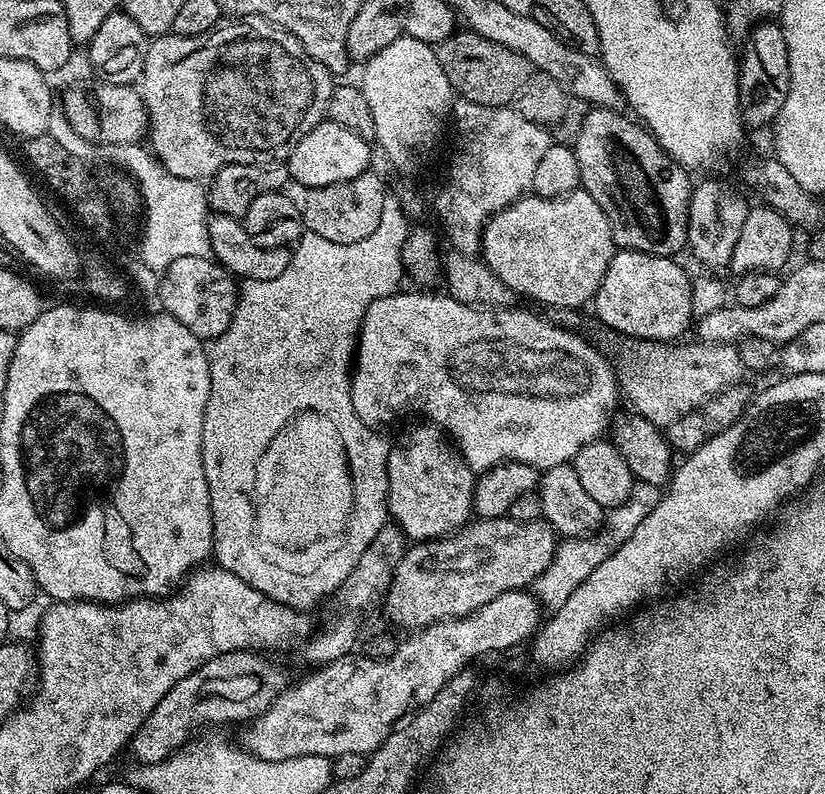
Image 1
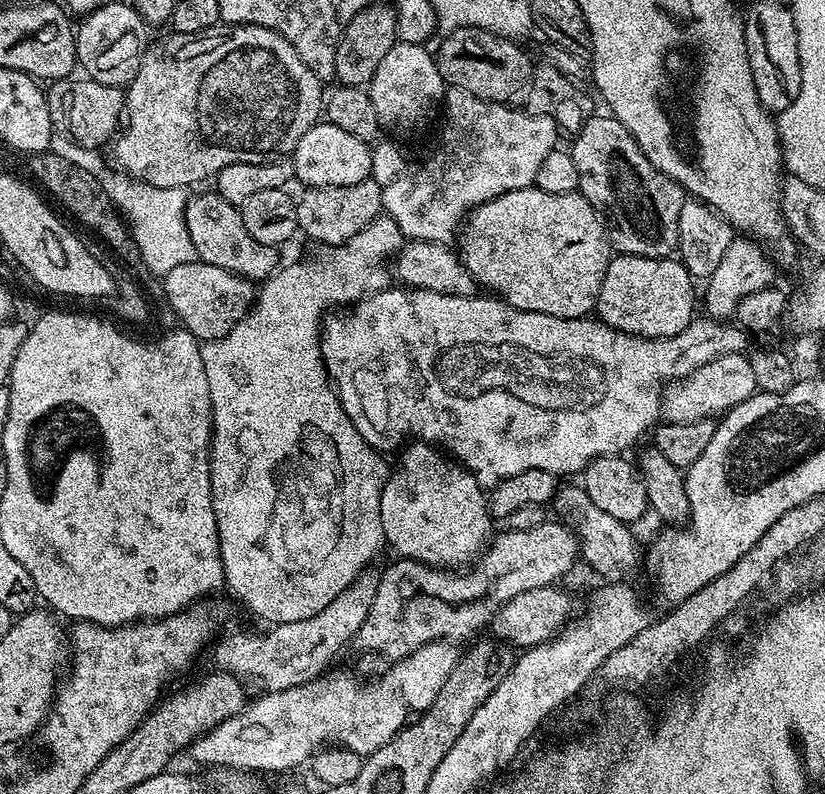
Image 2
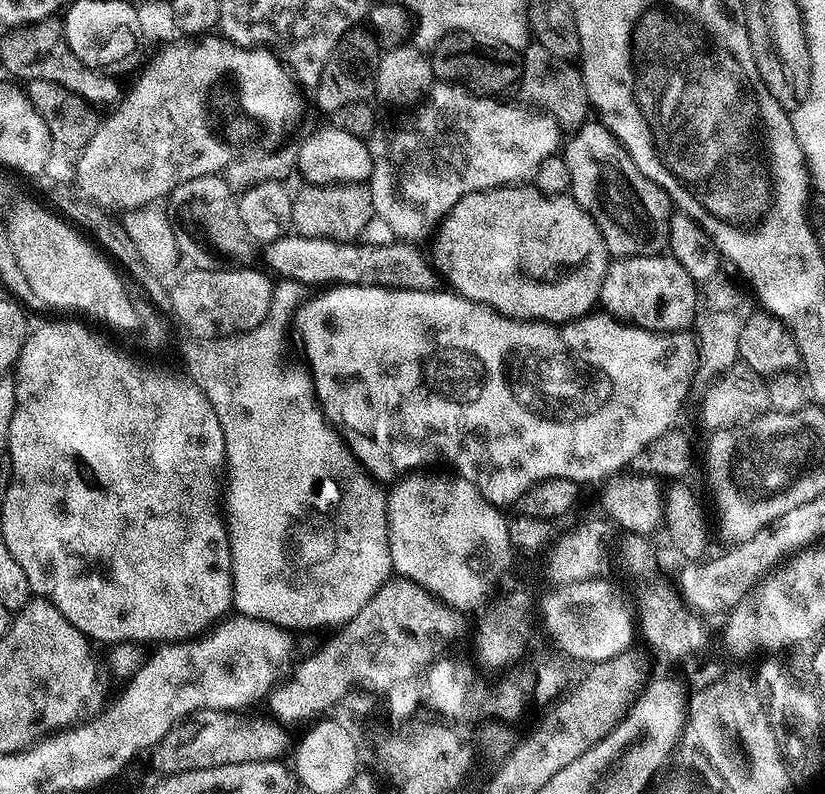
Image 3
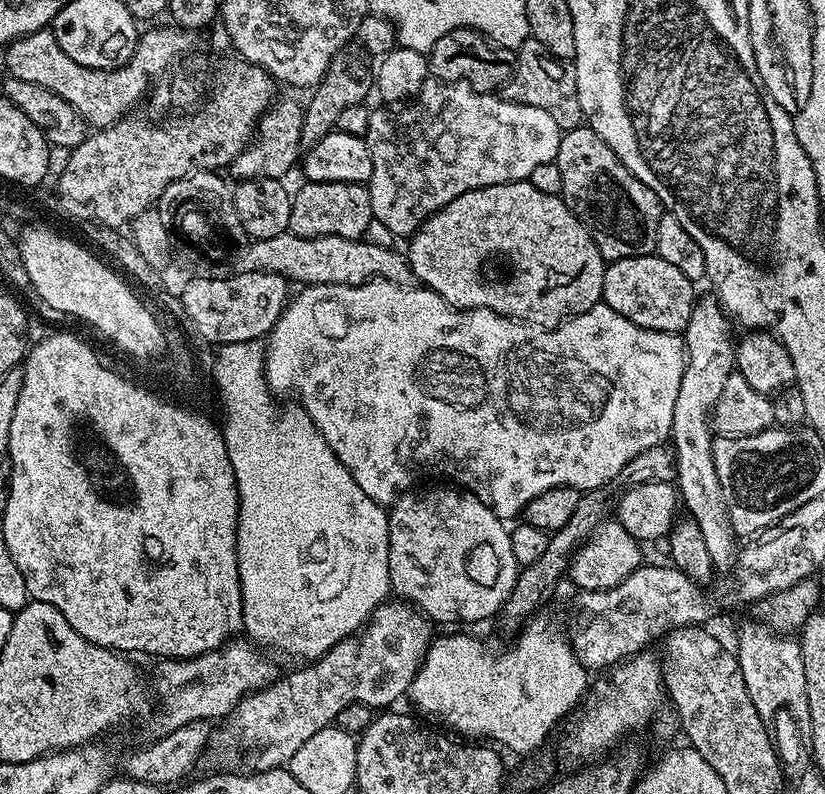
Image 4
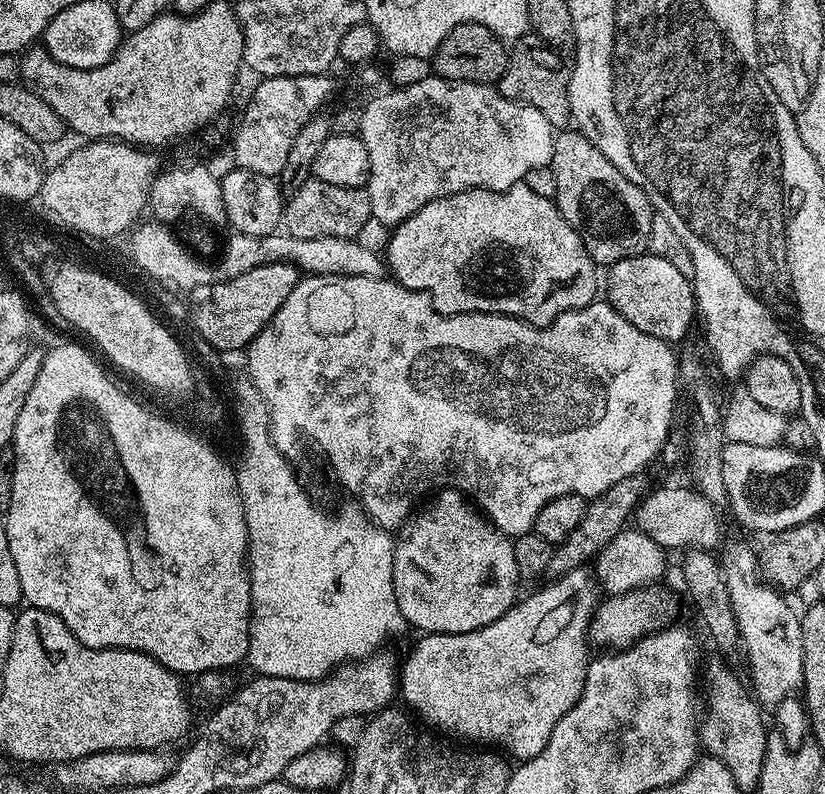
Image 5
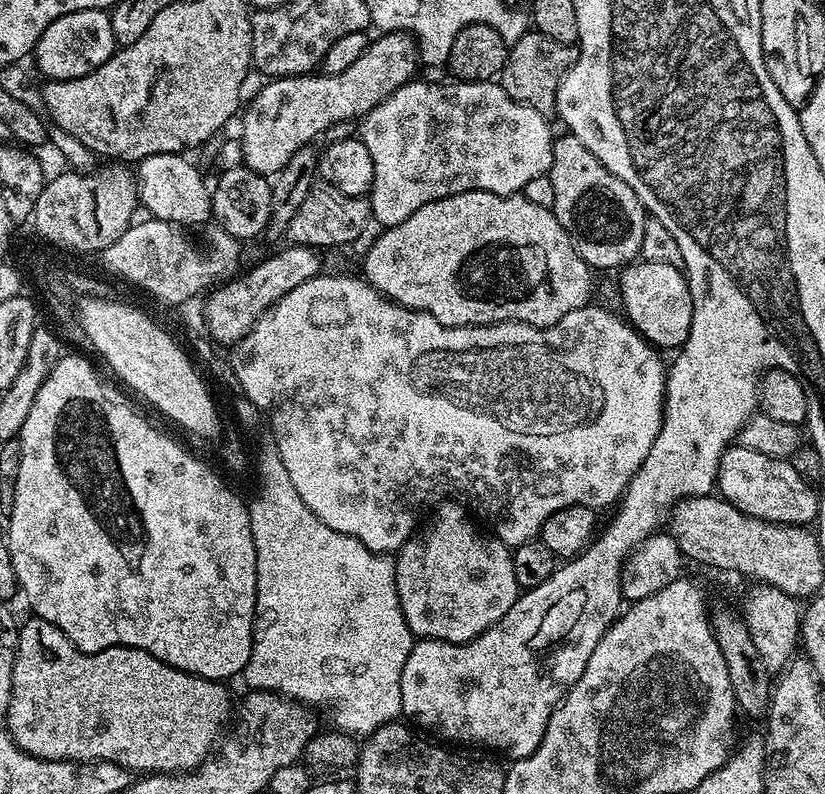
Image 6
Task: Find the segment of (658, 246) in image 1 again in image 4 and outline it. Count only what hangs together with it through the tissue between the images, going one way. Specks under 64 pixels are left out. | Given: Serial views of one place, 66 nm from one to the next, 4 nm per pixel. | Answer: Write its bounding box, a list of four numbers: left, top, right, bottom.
[554,126,662,261]

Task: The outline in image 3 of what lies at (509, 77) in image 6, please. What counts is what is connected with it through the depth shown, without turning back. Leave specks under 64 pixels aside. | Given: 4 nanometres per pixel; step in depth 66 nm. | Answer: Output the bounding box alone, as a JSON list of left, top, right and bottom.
[518,42,590,130]

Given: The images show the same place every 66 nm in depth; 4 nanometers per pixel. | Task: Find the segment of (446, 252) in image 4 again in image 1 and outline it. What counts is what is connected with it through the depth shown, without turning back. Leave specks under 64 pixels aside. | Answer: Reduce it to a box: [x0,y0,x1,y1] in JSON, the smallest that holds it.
[479,190,617,310]

